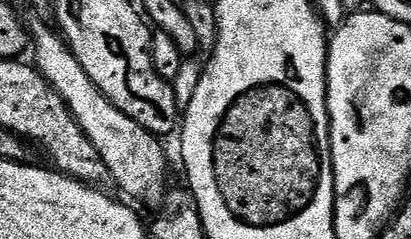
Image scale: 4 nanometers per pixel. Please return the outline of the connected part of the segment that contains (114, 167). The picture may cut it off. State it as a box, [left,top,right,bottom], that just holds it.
[27,20,169,206]

